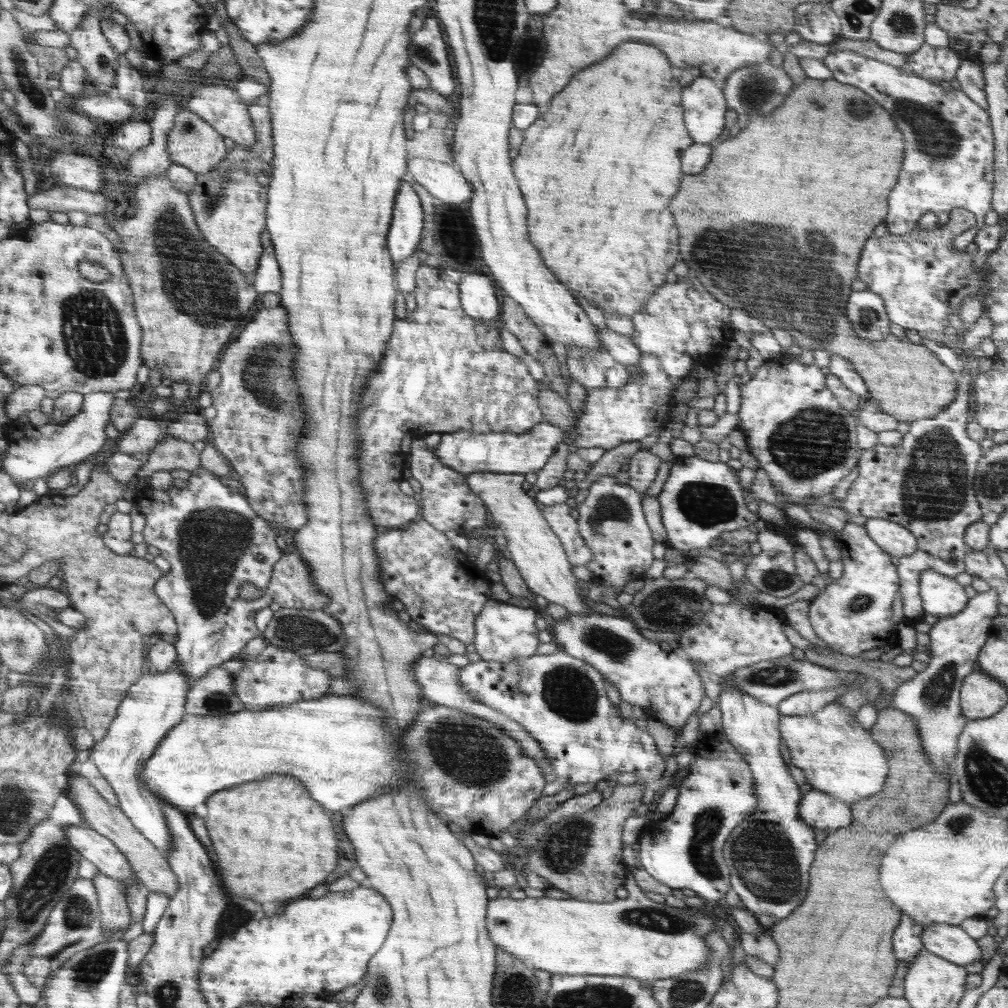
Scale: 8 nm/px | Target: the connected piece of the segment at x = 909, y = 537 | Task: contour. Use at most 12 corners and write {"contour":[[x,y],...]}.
{"contour":[[869,518],[863,527],[888,554],[916,553],[918,539],[900,523]]}

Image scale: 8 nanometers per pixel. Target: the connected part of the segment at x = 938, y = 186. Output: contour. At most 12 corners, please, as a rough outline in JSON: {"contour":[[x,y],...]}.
{"contour":[[852,50],[822,60],[896,118],[904,170],[889,232],[966,208],[989,226],[995,125],[943,88]]}

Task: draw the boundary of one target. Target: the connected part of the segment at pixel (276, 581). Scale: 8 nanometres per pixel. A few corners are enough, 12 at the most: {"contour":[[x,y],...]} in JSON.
{"contour":[[296,551],[274,564],[264,592],[282,608],[320,610],[328,595],[314,585]]}

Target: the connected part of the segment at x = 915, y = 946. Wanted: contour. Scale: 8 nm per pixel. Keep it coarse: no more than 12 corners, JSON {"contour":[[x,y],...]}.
{"contour":[[904,916],[894,932],[896,961],[923,950],[922,926]]}

